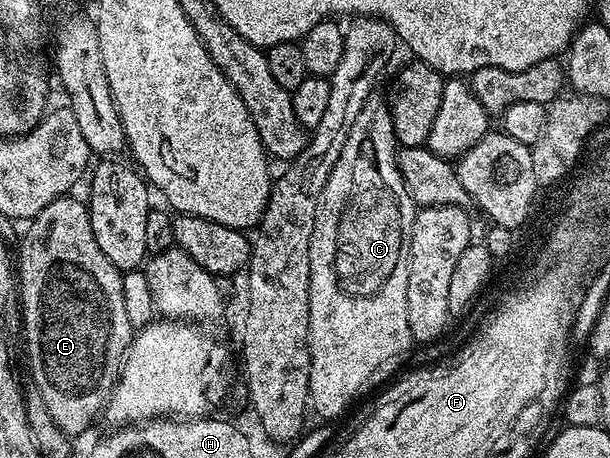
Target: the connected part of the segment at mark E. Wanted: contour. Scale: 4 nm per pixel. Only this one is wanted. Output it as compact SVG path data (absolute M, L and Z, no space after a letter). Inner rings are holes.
M60 197L53 200L49 205L41 209L39 215L30 220L27 232L23 231L21 242L17 247L17 286L21 300L21 335L27 338L27 363L31 366L30 382L37 388L49 409L53 421L68 437L83 435L95 423L95 418L104 414L107 400L111 398L111 391L115 382L119 379L119 373L123 366L123 357L131 345L133 329L129 325L129 317L125 314L125 293L123 292L123 277L121 272L114 267L101 253L101 245L97 245L97 237L93 237L93 225L91 224L91 213L86 202L72 197Z

